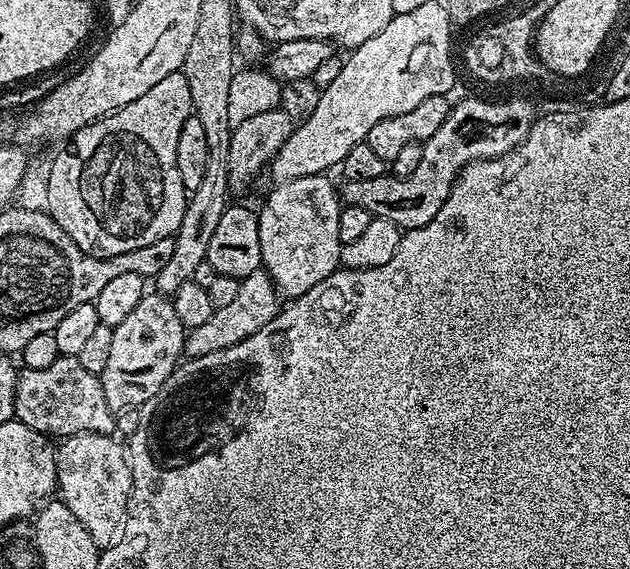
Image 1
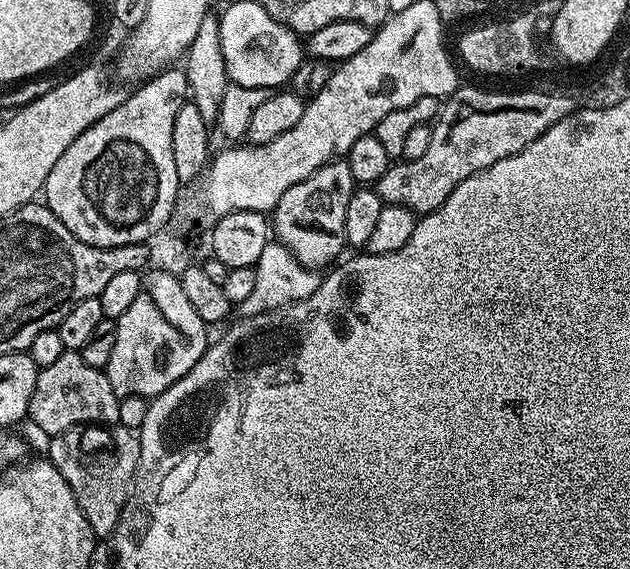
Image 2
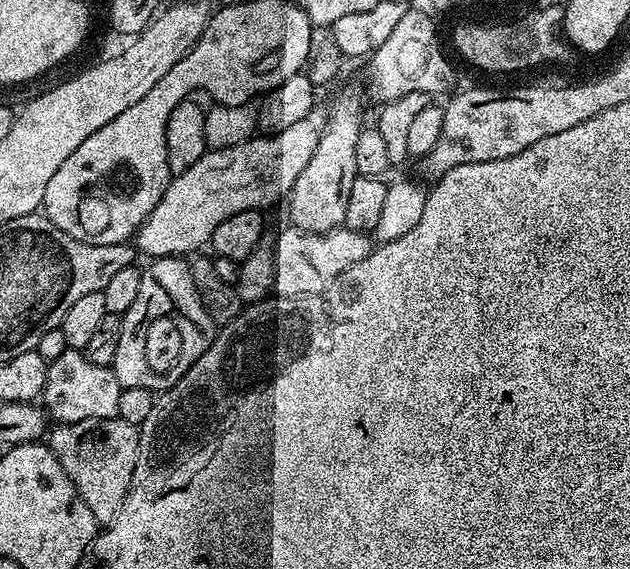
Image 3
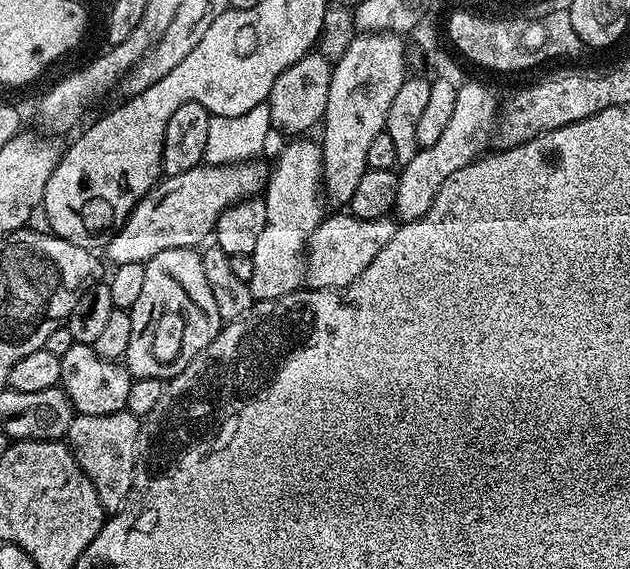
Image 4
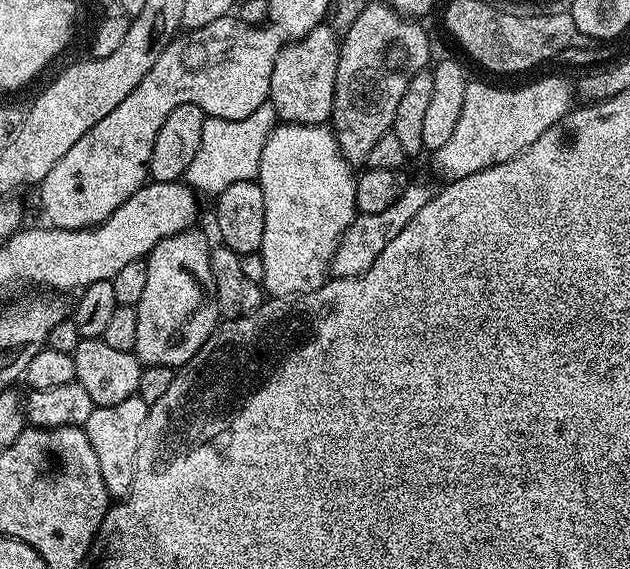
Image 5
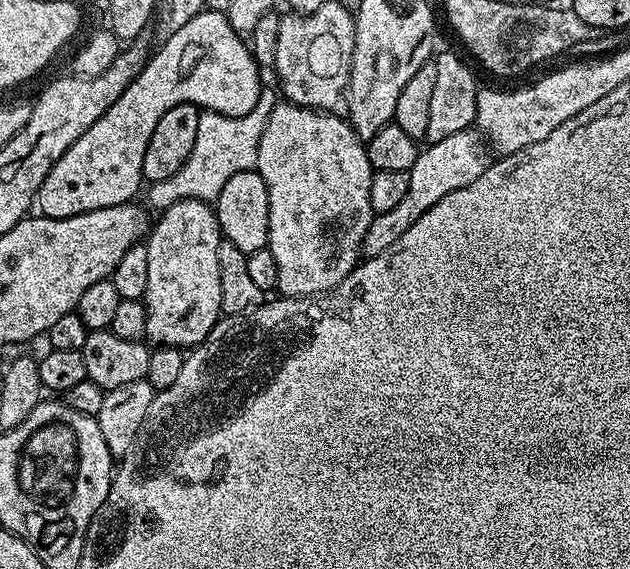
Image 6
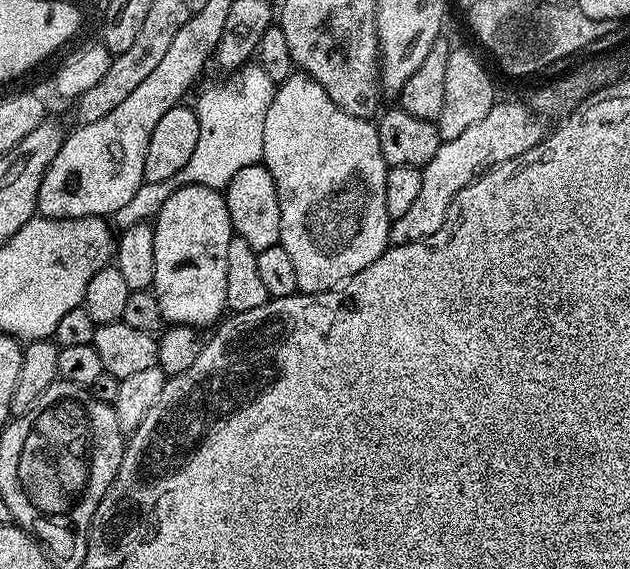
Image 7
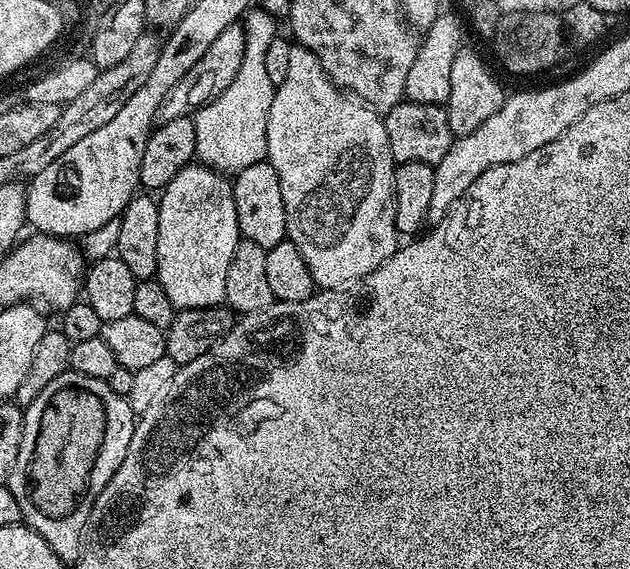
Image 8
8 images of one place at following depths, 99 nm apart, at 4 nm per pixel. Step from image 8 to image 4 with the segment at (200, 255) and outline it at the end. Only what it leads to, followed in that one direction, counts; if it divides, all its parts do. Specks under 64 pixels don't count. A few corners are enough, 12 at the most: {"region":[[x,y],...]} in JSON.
{"region":[[196,248],[162,250],[123,363],[167,382],[222,321]]}

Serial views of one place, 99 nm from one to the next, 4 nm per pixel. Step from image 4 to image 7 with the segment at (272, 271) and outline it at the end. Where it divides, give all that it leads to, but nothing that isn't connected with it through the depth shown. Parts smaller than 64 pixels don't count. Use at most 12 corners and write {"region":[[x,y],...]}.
{"region":[[309,76],[262,134],[301,293],[390,246],[371,119]]}

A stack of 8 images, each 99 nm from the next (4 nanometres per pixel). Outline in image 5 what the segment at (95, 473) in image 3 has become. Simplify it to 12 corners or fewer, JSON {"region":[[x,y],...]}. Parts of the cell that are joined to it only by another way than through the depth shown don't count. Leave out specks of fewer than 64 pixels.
{"region":[[149,404],[97,407],[82,426],[109,497],[134,486]]}

